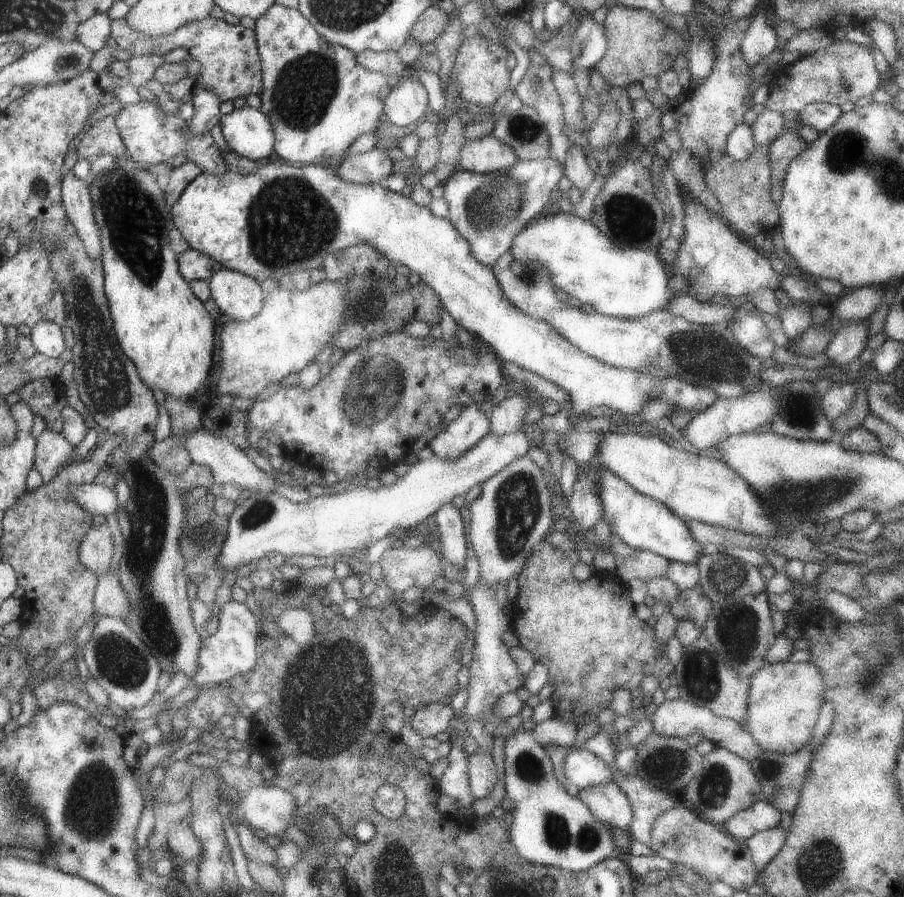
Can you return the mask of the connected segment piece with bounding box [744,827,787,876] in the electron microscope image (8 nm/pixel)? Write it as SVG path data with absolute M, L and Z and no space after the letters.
M781 827L769 829L756 834L755 837L744 842L752 858L755 872L762 873L767 865L783 850L787 832Z

